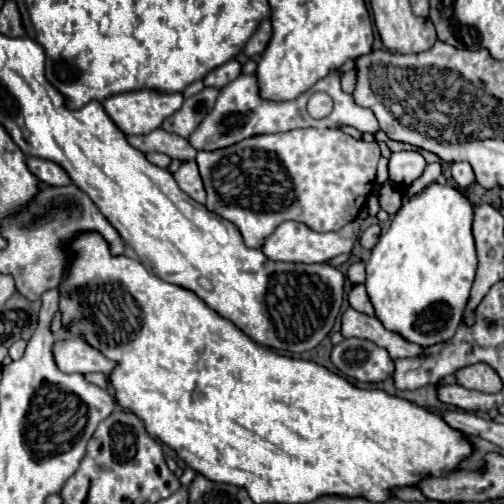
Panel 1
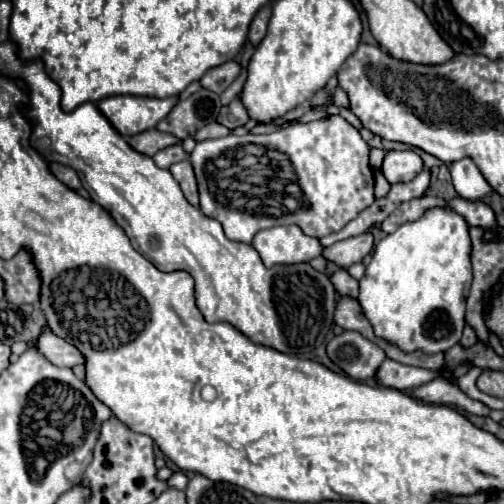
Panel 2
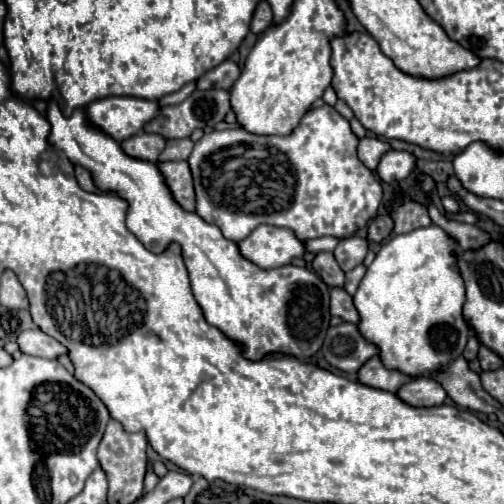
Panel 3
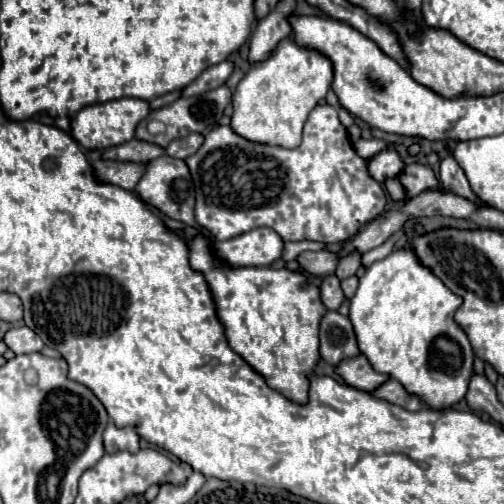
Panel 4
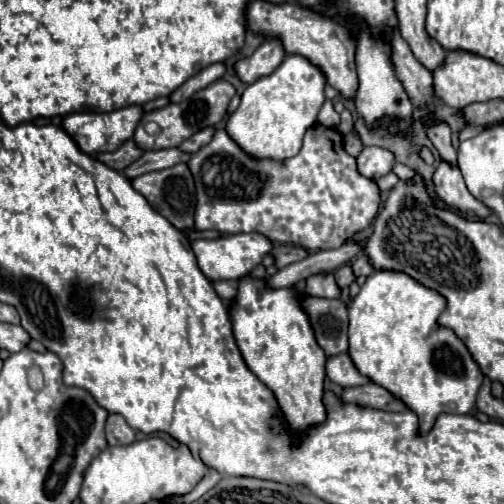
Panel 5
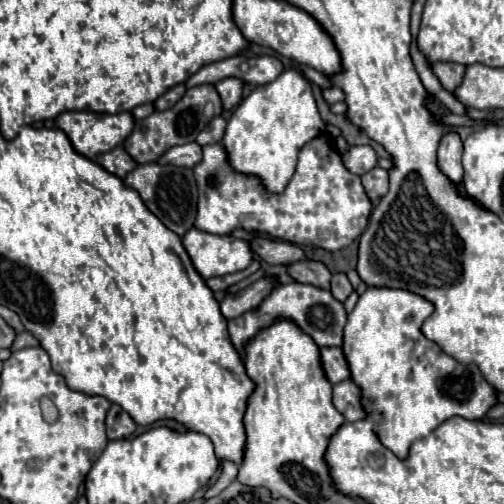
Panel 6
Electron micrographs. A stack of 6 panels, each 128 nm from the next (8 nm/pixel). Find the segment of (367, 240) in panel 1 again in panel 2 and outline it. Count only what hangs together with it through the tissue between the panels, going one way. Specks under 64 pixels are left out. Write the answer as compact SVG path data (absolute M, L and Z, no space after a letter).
M364 232L360 236L354 236L324 248L322 256L340 268L350 268L352 264L362 262L364 256L370 254L370 250L372 250L372 234Z

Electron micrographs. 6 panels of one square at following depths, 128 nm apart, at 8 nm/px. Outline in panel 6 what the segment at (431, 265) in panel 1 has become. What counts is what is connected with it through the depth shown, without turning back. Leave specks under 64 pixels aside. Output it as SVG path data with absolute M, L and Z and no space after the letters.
M368 288L356 308L348 314L348 324L344 326L344 356L350 368L352 382L360 388L360 402L366 418L372 424L378 440L392 450L400 460L406 460L410 446L436 430L444 420L452 416L462 416L466 420L484 420L490 408L496 406L498 394L482 376L476 364L462 364L448 356L438 344L430 342L422 334L422 322L432 314L432 304L422 296L412 292L400 292L392 288Z

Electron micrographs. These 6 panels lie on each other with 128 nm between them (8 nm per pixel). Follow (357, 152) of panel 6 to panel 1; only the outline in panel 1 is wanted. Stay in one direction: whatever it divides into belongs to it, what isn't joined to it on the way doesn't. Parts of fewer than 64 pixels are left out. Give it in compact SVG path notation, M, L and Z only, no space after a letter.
M394 152L388 162L390 180L396 184L412 184L424 172L424 158L420 152Z

